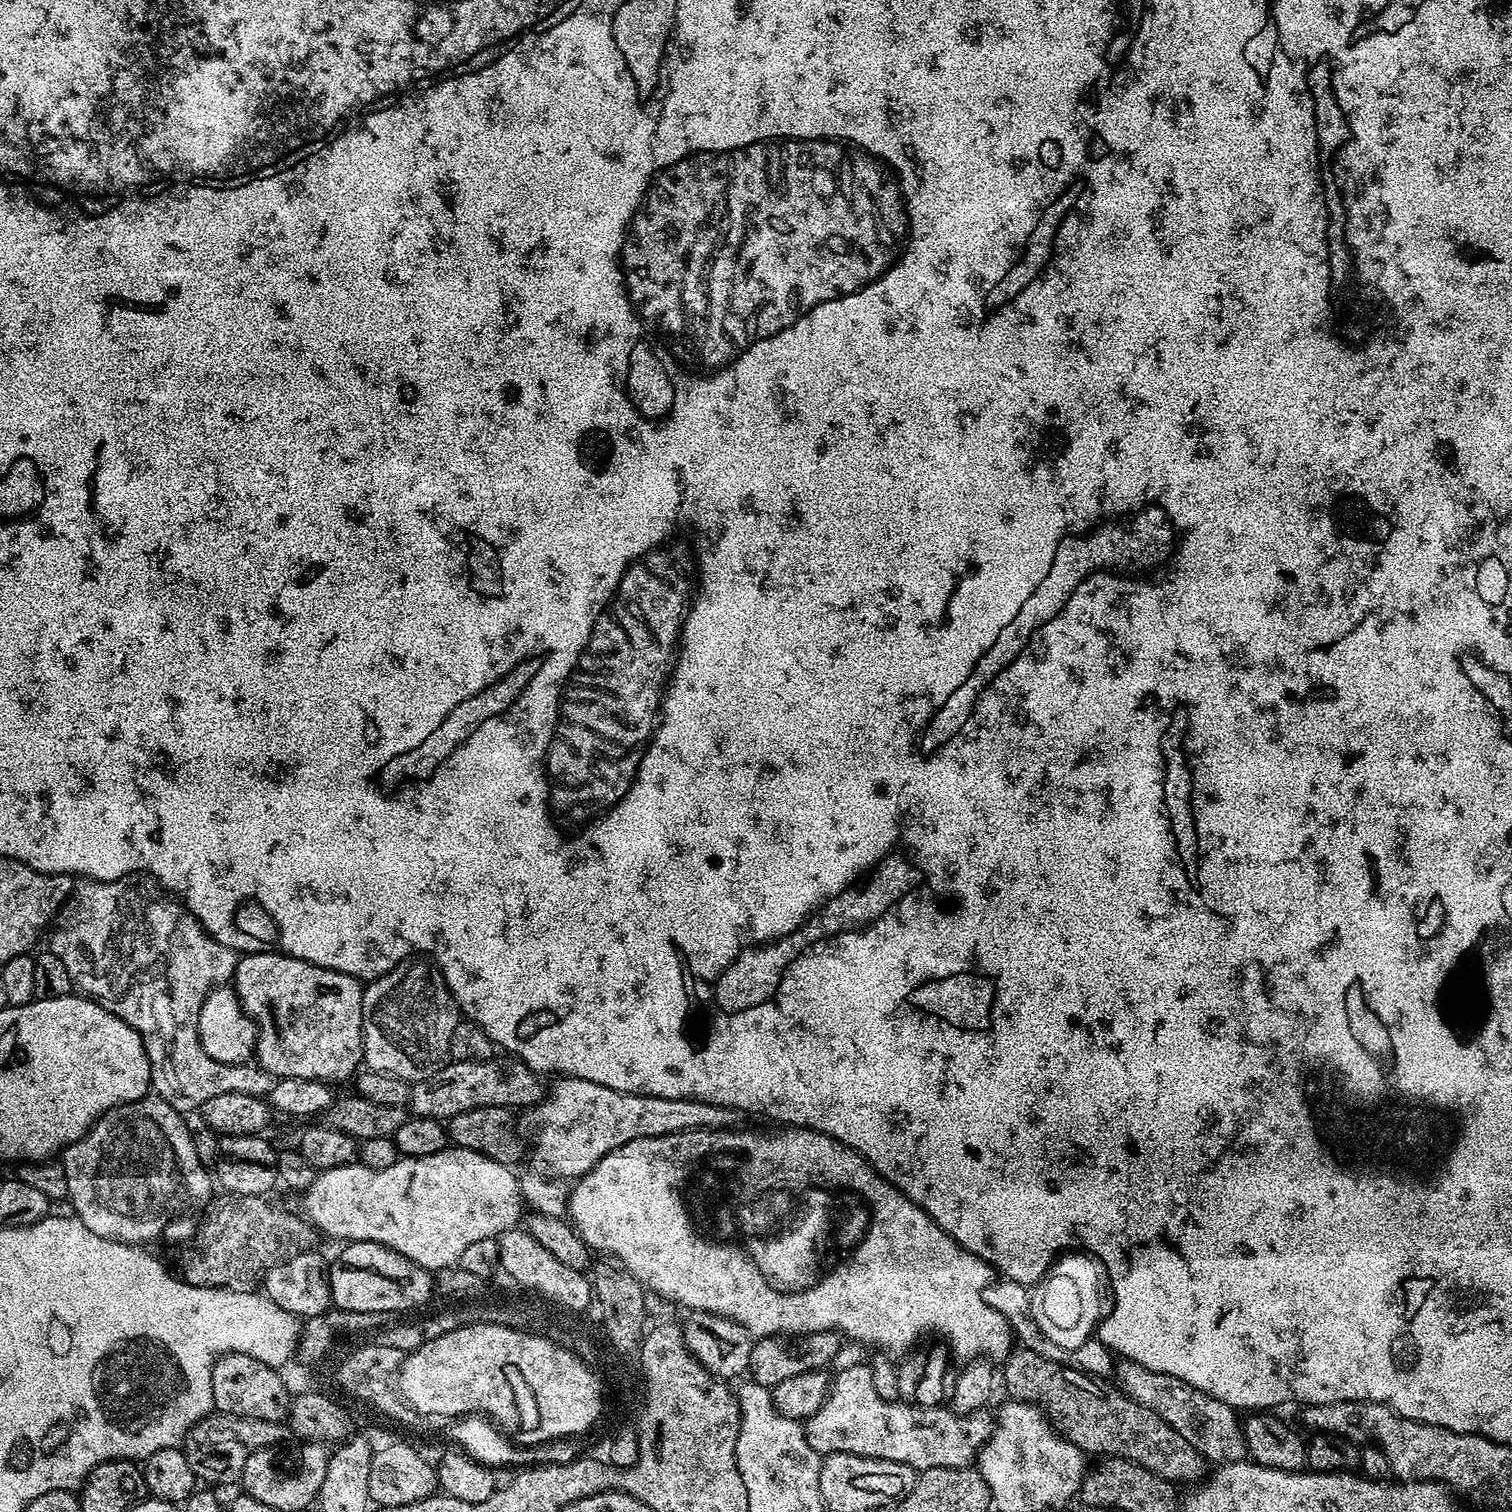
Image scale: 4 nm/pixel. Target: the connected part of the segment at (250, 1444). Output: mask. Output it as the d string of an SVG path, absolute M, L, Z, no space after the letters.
M209 1414L204 1419L191 1428L186 1434L182 1445L182 1455L186 1458L186 1462L190 1462L190 1470L194 1470L197 1481L206 1483L208 1486L216 1486L212 1484L236 1484L240 1479L242 1470L246 1470L246 1458L250 1458L250 1454L254 1454L260 1448L265 1447L269 1443L268 1440L272 1436L273 1425L266 1420L243 1420L241 1416L224 1416L221 1418L216 1414Z

